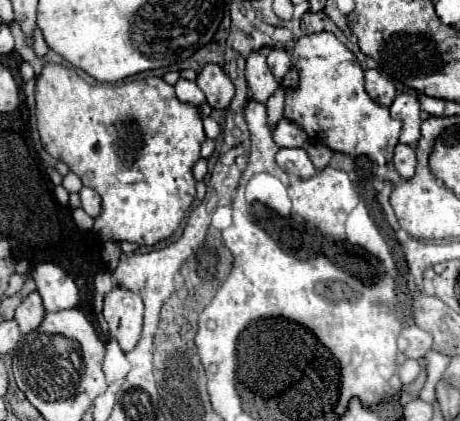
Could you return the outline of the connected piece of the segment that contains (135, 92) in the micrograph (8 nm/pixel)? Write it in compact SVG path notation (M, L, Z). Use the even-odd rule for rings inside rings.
M45 64L37 76L37 128L45 150L65 162L77 174L83 186L97 190L101 196L101 214L95 218L93 230L101 240L135 242L153 246L167 240L181 224L187 208L195 198L193 166L199 160L199 148L205 140L201 112L189 102L181 102L173 94L173 86L163 78L143 78L121 84L87 84L75 70L63 64ZM135 170L141 174L137 182L121 182L119 172Z

